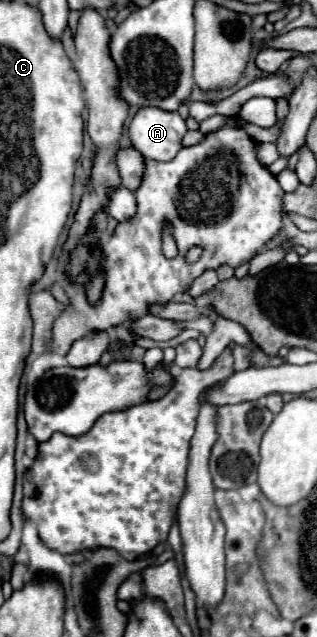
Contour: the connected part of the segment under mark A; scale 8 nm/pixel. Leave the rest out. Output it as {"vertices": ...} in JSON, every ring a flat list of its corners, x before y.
{"vertices":[[141,107,129,125,133,147,157,161,171,161,181,149,185,133,185,119,177,111,163,111,159,107]]}

